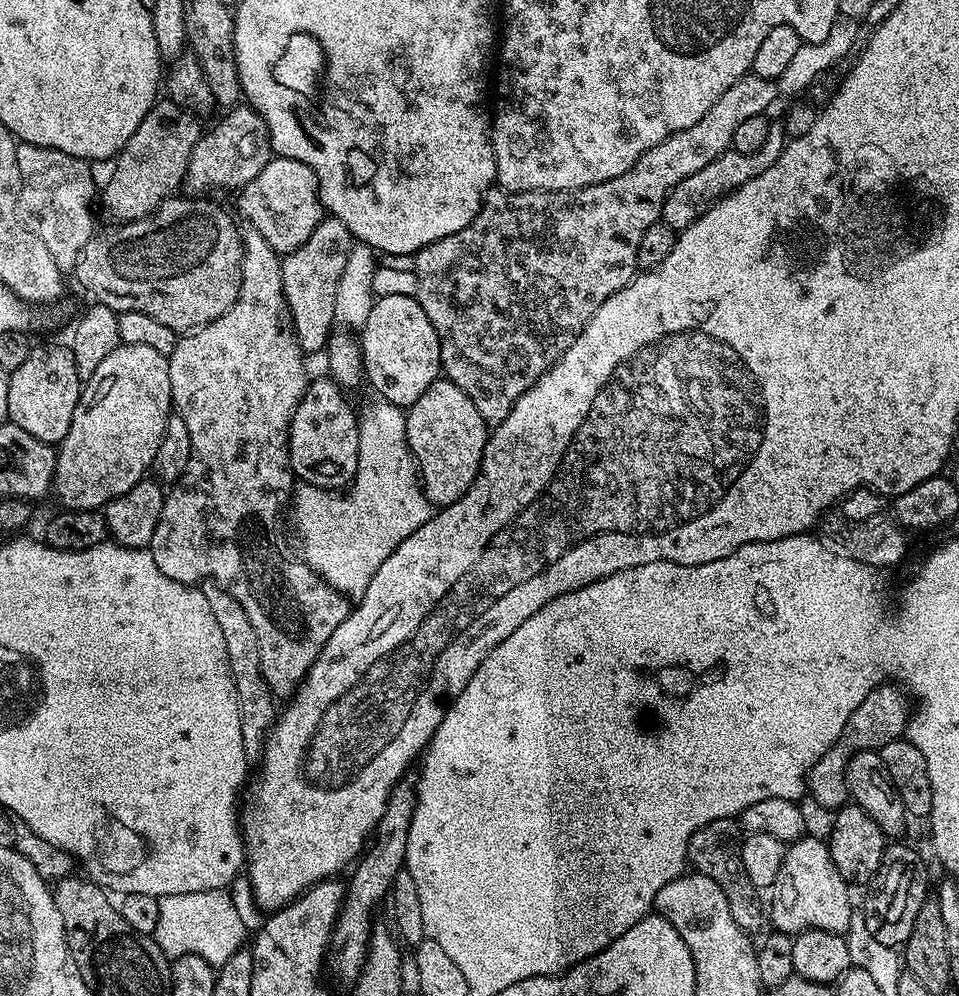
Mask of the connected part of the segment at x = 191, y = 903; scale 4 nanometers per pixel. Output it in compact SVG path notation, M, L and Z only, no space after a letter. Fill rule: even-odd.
M219 888L198 890L194 894L159 897L158 926L154 939L165 956L175 958L182 954L198 954L198 958L206 958L206 962L214 966L234 958L234 954L245 947L249 936L244 916L240 913L239 906L232 901L230 893L231 891Z

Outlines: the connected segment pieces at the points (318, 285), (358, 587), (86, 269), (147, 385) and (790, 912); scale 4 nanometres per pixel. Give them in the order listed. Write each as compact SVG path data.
M328 216L321 219L319 226L298 246L298 250L287 253L281 259L282 290L288 307L287 319L301 350L312 354L325 347L334 332L336 324L336 295L338 282L342 279L342 269L346 267L346 258L350 258L353 246L352 235L338 218Z
M376 403L380 404L370 405L359 417L358 470L347 489L348 496L305 483L290 496L292 528L304 547L302 558L330 587L349 598L359 598L370 586L370 578L378 574L378 566L434 515L408 448L405 409L399 404Z
M169 198L162 201L160 208L156 212L150 213L148 217L144 217L141 220L109 227L109 232L97 231L89 238L85 248L81 251L76 262L74 275L76 275L77 282L92 295L91 299L95 303L110 306L118 314L122 312L150 314L150 318L155 318L158 322L162 322L162 326L170 326L170 330L174 330L177 334L187 334L197 328L204 327L204 325L210 322L214 322L218 318L222 318L222 314L226 314L226 310L230 310L230 306L234 306L234 302L238 298L238 290L240 289L240 267L244 261L244 238L241 229L239 227L236 229L235 222L222 209L211 204L211 199L176 199Z
M121 344L103 362L98 362L98 370L87 377L80 389L80 401L74 410L70 430L66 430L66 438L58 445L52 492L60 499L59 507L64 510L100 510L114 498L126 494L130 486L145 479L173 412L168 357L158 354L158 350L150 350L150 346Z
M811 834L803 835L800 839L787 845L782 870L770 889L770 895L772 895L771 927L775 931L785 934L808 932L811 928L841 934L847 933L854 909L854 903L852 903L852 896L848 893L848 888L850 888L849 881L844 880L838 866L834 866L834 858L830 858L827 843L821 837L819 840L818 837L811 836Z

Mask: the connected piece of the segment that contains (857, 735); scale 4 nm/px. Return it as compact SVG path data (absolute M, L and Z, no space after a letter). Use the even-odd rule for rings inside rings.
M892 682L878 685L866 698L862 698L862 706L854 710L844 727L844 735L837 739L832 749L825 754L816 764L812 765L806 777L806 788L824 808L839 810L844 807L849 799L848 779L844 777L848 769L848 759L853 752L861 750L878 750L886 746L886 742L894 742L905 735L910 719L910 700L903 687Z

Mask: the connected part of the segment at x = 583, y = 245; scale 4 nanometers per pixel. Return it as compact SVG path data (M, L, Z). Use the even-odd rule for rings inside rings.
M751 74L744 76L738 82L734 82L734 86L730 86L730 90L726 90L726 94L722 94L722 98L718 98L718 102L714 102L714 106L710 106L710 110L706 110L706 114L698 118L694 126L686 126L686 130L678 130L662 142L658 142L658 146L650 146L650 150L646 150L646 154L642 154L638 162L634 162L634 166L626 170L626 174L618 174L618 178L610 178L606 182L598 182L585 188L575 188L573 192L507 192L502 187L493 186L484 195L476 217L461 232L455 232L446 238L436 240L415 253L415 274L418 278L416 299L420 301L422 310L426 310L426 318L430 318L438 334L440 367L443 375L453 380L458 386L462 386L462 390L466 390L470 402L474 402L474 410L478 410L478 414L482 414L482 418L489 425L495 426L507 418L512 409L512 403L522 398L522 394L526 394L526 390L530 390L530 386L534 386L534 382L538 382L538 378L542 378L542 374L546 374L549 368L559 360L560 355L580 335L580 329L584 324L590 322L598 306L602 306L602 302L606 302L610 294L618 294L618 290L626 287L632 281L632 277L637 275L638 242L642 242L642 234L646 234L646 230L650 230L650 226L654 226L660 220L662 206L666 202L668 192L674 190L674 186L678 186L682 178L690 178L690 174L698 174L702 166L710 166L714 158L729 151L736 127L746 122L746 118L765 115L769 111L767 108L775 100L778 100L777 81L758 78Z

